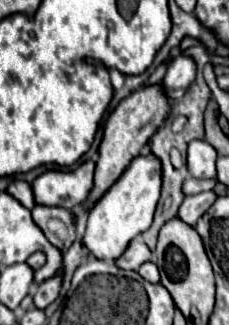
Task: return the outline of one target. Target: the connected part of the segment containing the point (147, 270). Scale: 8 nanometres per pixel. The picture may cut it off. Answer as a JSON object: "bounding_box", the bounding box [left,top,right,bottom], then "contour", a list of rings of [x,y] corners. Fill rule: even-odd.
{"bounding_box":[138,262,160,284],"contour":[[[146,262],[146,264],[142,264],[142,266],[140,266],[140,270],[138,270],[138,274],[140,274],[144,280],[152,282],[152,284],[158,284],[158,282],[160,282],[158,268],[156,268],[156,264],[152,264],[152,262]]]}

